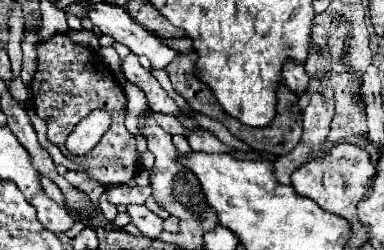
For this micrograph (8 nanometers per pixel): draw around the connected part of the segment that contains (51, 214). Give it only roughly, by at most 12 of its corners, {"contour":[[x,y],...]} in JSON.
{"contour":[[36,194],[30,204],[42,226],[54,234],[74,224],[70,212],[48,194]]}

